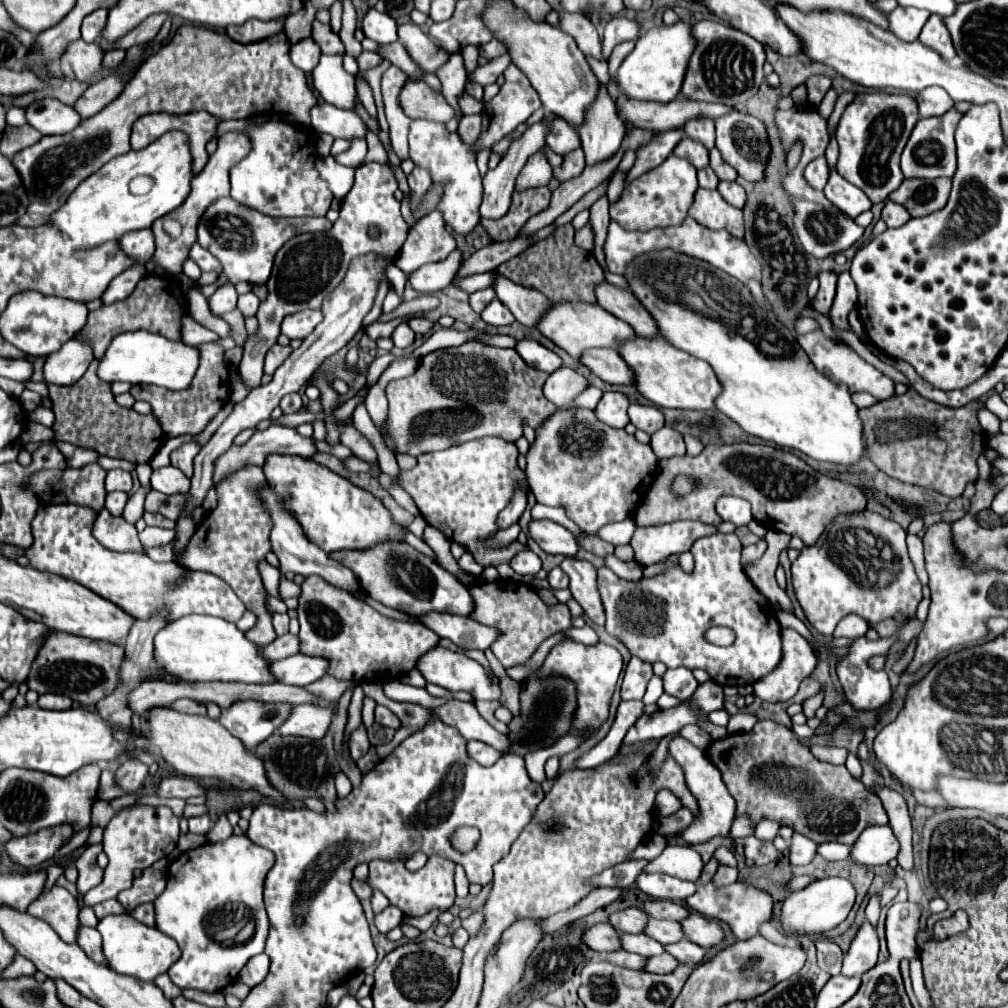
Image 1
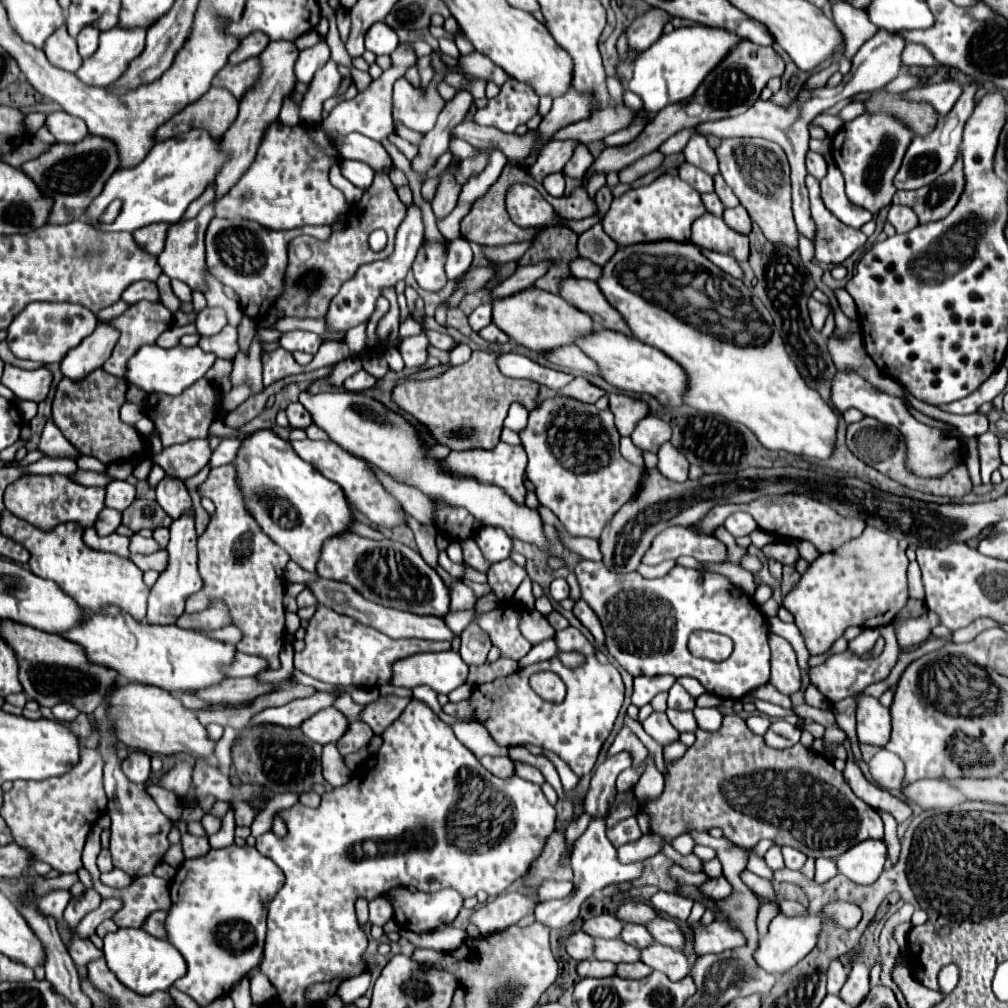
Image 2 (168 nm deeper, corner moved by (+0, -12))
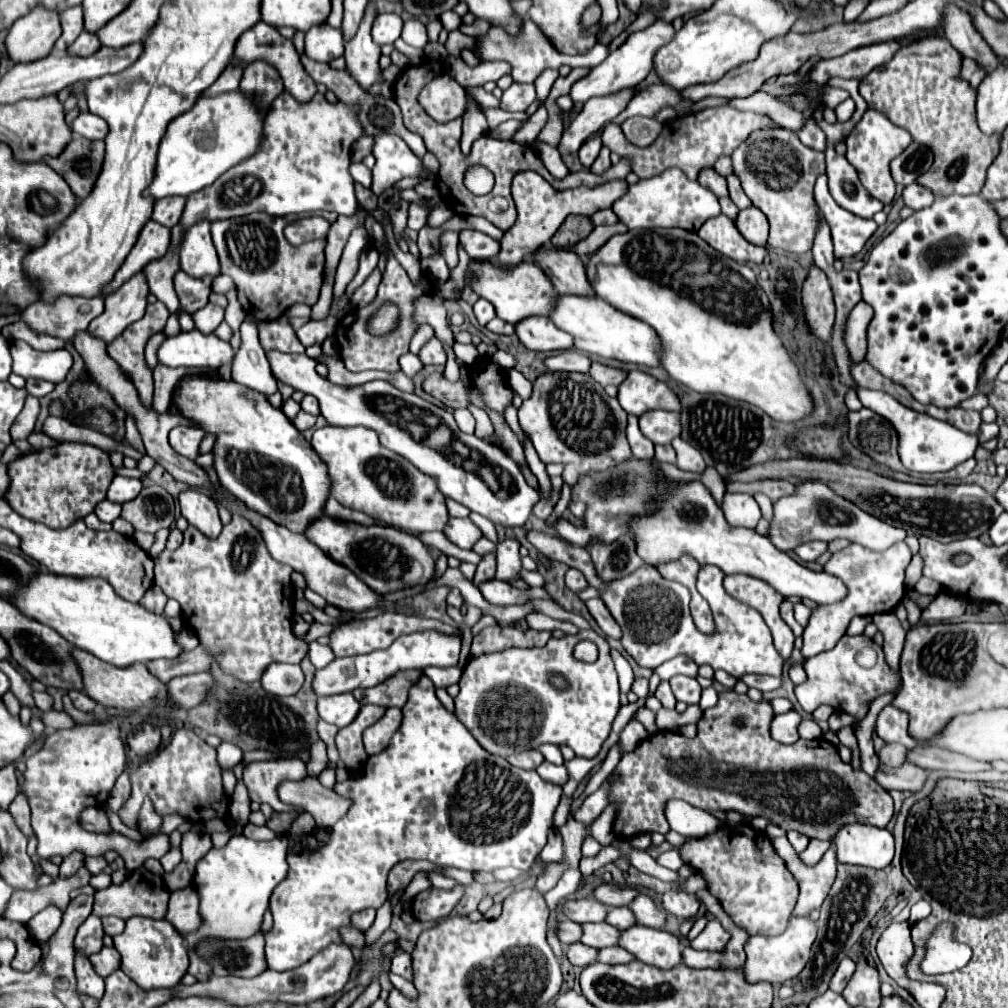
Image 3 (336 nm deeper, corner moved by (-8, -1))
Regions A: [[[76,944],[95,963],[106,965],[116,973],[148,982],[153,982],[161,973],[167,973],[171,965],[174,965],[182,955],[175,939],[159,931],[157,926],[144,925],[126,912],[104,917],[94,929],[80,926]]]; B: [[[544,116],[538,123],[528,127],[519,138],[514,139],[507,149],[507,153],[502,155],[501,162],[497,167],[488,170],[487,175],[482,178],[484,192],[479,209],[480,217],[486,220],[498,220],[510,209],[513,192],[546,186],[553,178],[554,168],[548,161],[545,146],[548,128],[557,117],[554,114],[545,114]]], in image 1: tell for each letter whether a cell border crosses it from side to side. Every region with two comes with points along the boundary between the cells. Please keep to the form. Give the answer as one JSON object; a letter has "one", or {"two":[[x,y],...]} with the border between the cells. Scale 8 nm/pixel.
{"A":{"two":[[96,928],[101,936],[101,949],[108,965]]},"B":{"two":[[544,149],[537,150],[524,163],[515,178],[515,190]]}}

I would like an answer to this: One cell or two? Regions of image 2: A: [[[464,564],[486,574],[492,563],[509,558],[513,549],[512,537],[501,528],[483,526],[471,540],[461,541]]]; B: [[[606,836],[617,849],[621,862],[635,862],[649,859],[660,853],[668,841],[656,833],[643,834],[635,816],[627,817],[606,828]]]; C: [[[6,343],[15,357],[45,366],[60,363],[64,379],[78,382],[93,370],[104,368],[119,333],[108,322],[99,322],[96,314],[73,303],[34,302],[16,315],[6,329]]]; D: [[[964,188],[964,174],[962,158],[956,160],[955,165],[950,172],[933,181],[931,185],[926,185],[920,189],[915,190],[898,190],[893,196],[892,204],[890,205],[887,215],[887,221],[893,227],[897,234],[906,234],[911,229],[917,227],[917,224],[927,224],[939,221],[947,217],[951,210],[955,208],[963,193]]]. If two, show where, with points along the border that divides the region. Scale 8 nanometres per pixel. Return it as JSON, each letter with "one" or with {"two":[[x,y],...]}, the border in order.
{"A":{"two":[[474,538],[474,542],[482,554],[491,563]]},"B":{"two":[[644,834],[634,841],[622,844],[617,849]]},"C":{"two":[[98,321],[96,327],[73,347],[60,362]]},"D":{"two":[[892,204],[903,204],[908,207],[914,213],[918,223]]}}

